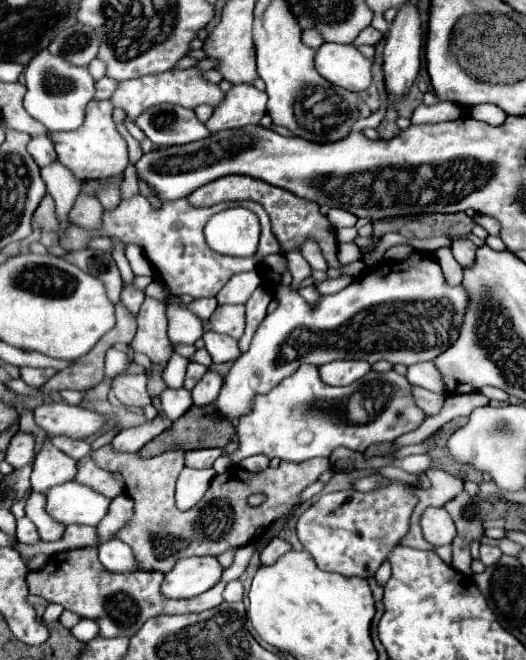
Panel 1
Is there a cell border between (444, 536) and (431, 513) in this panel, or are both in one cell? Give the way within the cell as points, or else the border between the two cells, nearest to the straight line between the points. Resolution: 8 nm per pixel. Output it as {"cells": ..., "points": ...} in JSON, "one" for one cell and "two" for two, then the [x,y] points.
{"cells":"one","points":[[440,524]]}

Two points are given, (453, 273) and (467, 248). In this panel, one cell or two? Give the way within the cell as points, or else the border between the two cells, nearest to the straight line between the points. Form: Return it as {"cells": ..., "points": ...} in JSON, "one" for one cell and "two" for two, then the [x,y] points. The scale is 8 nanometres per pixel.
{"cells":"two","points":[[450,246],[452,249],[452,253],[456,258],[456,261],[458,261],[458,263],[460,263],[460,265],[462,265],[463,267]]}

